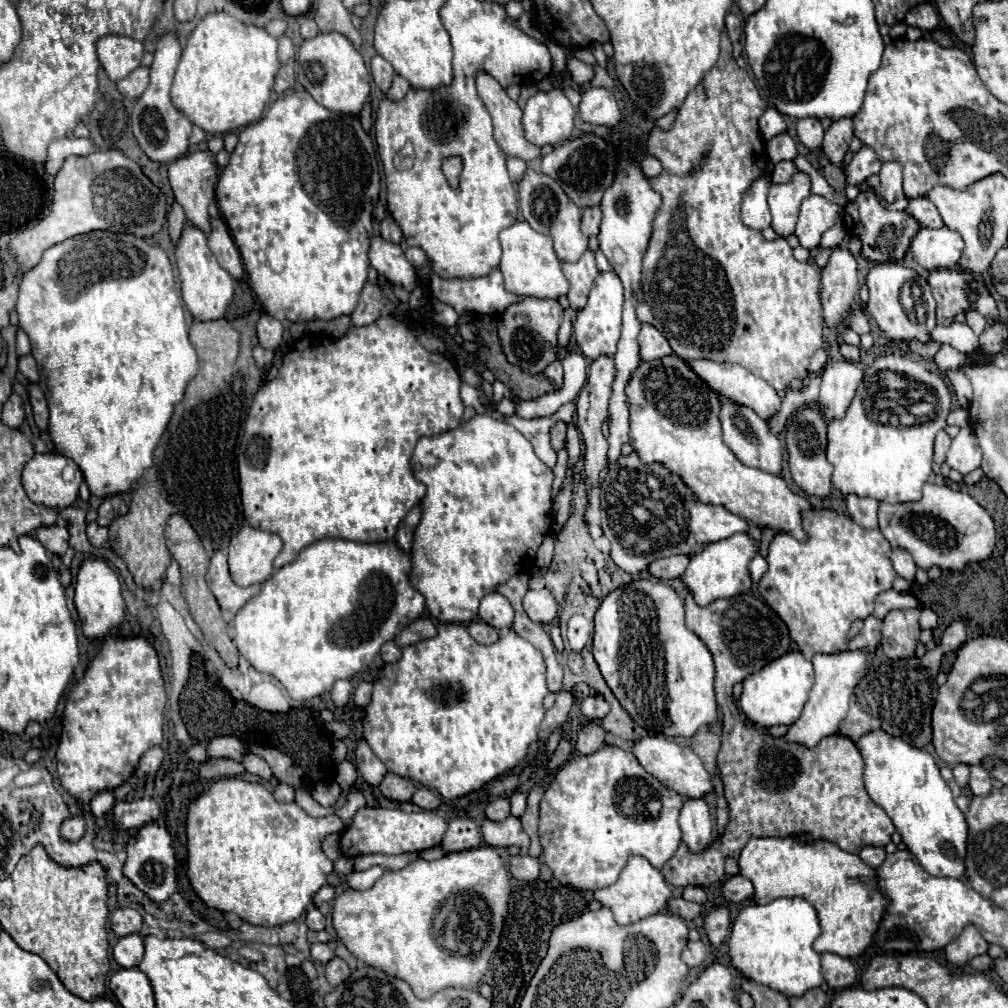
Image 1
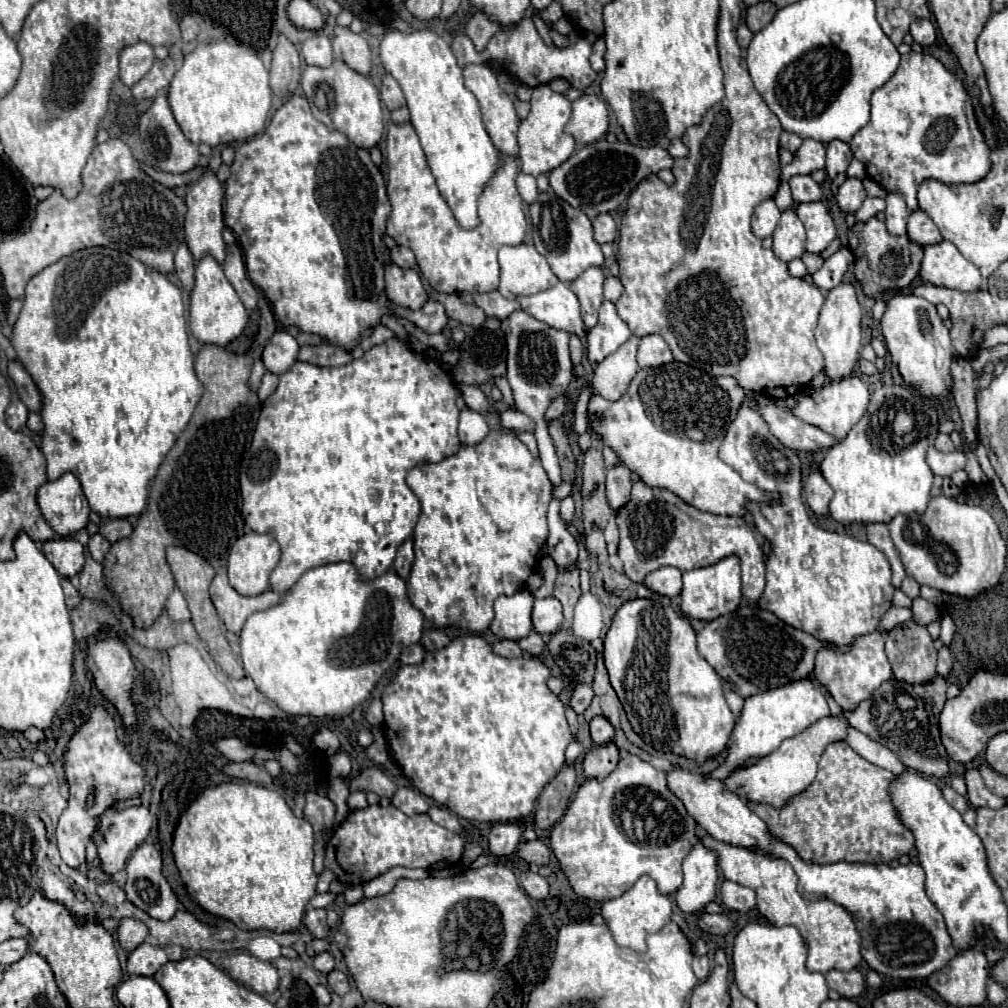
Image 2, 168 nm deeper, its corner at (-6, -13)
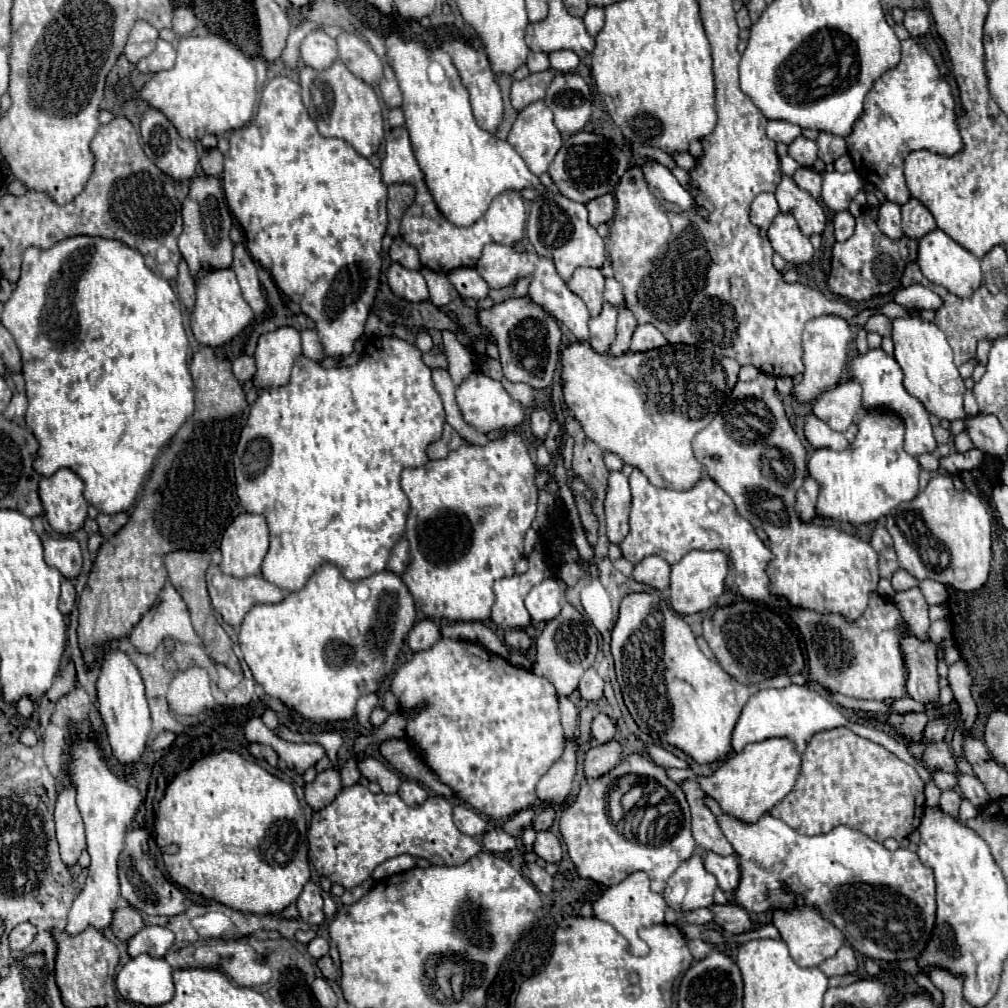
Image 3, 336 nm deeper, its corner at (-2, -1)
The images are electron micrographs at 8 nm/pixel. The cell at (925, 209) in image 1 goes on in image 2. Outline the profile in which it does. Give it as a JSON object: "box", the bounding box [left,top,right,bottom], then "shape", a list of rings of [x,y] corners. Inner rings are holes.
{"box":[908,209,942,247],"shape":[[[920,209],[910,213],[910,217],[908,217],[908,237],[916,245],[924,245],[924,247],[942,241],[942,235],[940,235],[938,227],[934,225],[934,221]]]}

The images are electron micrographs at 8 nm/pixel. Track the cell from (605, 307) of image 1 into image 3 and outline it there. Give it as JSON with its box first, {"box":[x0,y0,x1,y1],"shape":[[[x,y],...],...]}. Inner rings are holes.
{"box":[590,303,618,353],"shape":[[[604,303],[598,317],[590,319],[590,345],[596,353],[604,353],[616,337],[616,319],[618,307],[612,303]]]}

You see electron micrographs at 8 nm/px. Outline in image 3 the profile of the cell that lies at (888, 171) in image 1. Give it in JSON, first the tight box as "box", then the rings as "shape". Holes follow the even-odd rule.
{"box":[878,201,902,239],"shape":[[[884,201],[880,205],[880,217],[878,217],[878,227],[882,233],[886,233],[890,239],[902,237],[902,225],[900,225],[900,205],[892,201]]]}

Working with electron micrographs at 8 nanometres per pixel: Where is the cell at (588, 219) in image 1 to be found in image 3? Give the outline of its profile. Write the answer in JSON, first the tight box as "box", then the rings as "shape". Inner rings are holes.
{"box":[586,195,616,227],"shape":[[[602,195],[602,197],[596,197],[594,201],[586,203],[586,207],[590,213],[590,225],[598,227],[602,223],[608,223],[614,217],[616,203],[614,203],[612,195]]]}

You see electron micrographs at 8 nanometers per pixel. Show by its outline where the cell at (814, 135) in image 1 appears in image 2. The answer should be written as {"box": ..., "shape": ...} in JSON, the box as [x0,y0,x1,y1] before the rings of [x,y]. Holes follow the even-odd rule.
{"box":[782,139,826,181],"shape":[[[804,139],[802,147],[794,153],[794,161],[782,167],[782,181],[788,181],[790,177],[800,173],[810,175],[812,171],[824,169],[824,157],[826,157],[826,149],[820,141]]]}

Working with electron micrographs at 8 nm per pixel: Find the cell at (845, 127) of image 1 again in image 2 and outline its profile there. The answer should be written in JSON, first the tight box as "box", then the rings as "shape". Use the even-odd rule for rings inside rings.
{"box":[826,141,852,179],"shape":[[[830,141],[826,145],[826,173],[834,179],[838,173],[844,173],[852,161],[850,145],[844,141]]]}

